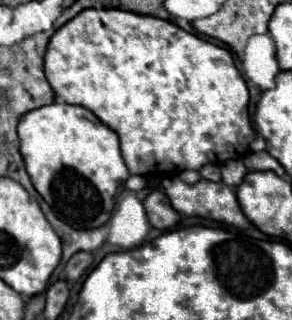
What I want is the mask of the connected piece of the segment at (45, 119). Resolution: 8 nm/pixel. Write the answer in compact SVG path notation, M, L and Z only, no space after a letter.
M52 102L26 112L18 122L18 136L20 136L20 154L24 158L26 172L36 192L44 198L46 204L50 204L56 212L60 212L60 218L66 224L78 230L88 230L88 228L100 228L102 224L108 222L116 202L118 188L128 178L128 168L120 154L118 136L112 128L100 122L94 116L94 112L90 112L84 106Z

